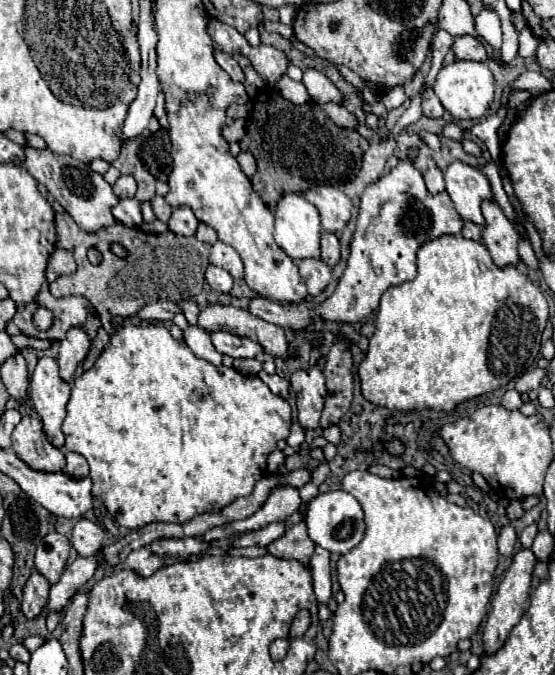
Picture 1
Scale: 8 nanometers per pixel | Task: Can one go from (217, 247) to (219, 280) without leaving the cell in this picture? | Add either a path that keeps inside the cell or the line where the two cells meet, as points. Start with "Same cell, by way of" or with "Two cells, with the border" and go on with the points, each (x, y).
Two cells, with the border (209, 265), (217, 266), (218, 268), (223, 268), (224, 270), (226, 270), (226, 272), (228, 272), (228, 274), (231, 274), (232, 278), (234, 279)

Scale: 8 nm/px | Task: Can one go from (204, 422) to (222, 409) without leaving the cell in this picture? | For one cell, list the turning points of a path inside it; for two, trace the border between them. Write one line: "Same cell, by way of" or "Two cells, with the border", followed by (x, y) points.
Same cell, by way of (213, 415)

